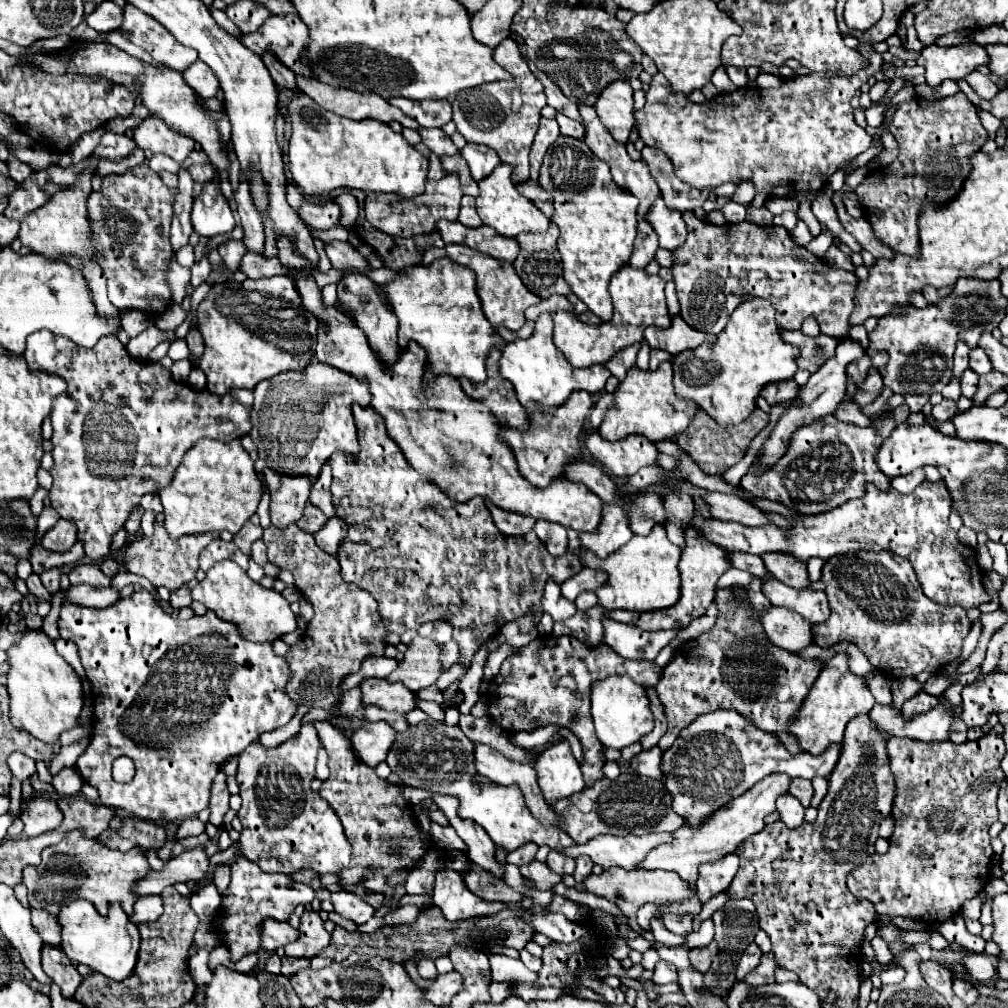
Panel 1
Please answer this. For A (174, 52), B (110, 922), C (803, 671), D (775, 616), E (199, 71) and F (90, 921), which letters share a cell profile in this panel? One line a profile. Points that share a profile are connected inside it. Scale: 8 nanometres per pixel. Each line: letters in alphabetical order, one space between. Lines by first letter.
A
B F
C
D
E

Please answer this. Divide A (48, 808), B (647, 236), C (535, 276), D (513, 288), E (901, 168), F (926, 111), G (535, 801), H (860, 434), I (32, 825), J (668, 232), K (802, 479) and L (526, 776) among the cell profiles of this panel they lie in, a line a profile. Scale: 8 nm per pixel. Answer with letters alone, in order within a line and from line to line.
A I
B
C
D
E F
G L
H K
J

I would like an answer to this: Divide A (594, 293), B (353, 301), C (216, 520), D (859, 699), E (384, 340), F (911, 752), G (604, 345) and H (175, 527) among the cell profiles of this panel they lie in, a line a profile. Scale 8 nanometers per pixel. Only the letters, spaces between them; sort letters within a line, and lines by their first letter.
A
B E
C H
D
F
G

